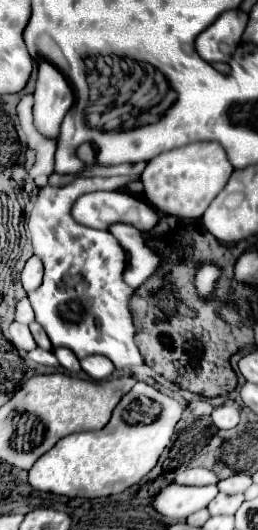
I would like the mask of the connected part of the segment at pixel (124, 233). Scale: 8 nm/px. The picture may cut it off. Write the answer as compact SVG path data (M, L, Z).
M113 224L109 232L117 238L117 242L127 252L127 268L123 280L131 288L139 288L159 266L161 256L147 248L143 234L129 224Z

